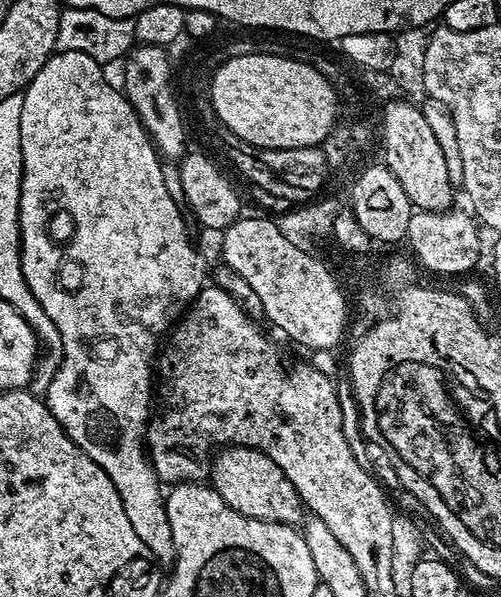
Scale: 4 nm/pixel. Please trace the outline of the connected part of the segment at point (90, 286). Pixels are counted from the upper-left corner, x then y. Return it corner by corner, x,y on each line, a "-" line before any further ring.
58,51
37,71
37,75
27,88
23,90
21,103
21,123
18,132
21,135
21,155
23,156
23,178
21,179
21,199
19,200
19,250
21,251
21,271
25,275
25,283
29,291
41,303
45,315
57,327
61,360
59,370
53,375
45,394
49,411
61,423
65,435
109,475
113,487
117,487
117,495
121,495
121,507
125,507
125,516
137,534
137,539
145,543
148,554
156,562
161,560
163,549
175,549
173,543
173,527
169,527
167,514
167,499
164,486
161,484
155,468
147,452
147,422
153,412
153,362
161,349
161,337
158,333
166,334
187,312
192,301
205,287
209,277
209,267
203,262
201,254
195,250
191,237
187,234
187,225
183,222
184,210
170,199
161,177
161,157
147,131
140,123
135,108
127,102
126,96
118,88
115,89
107,82
103,74
104,66
81,51

